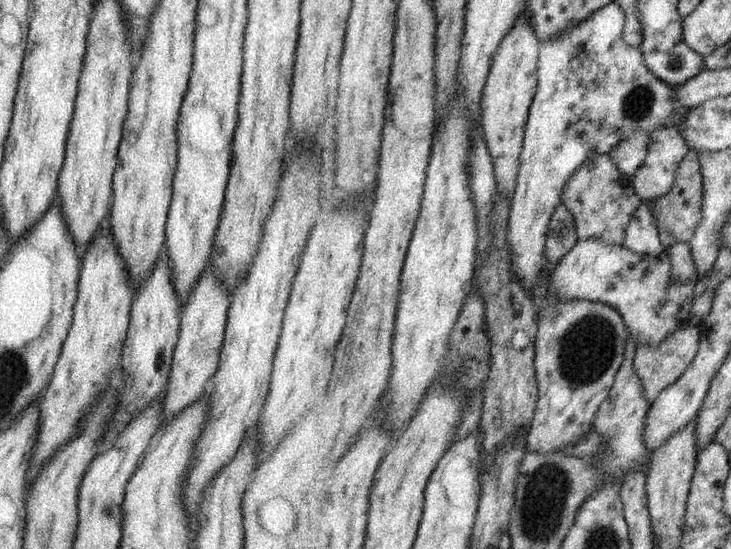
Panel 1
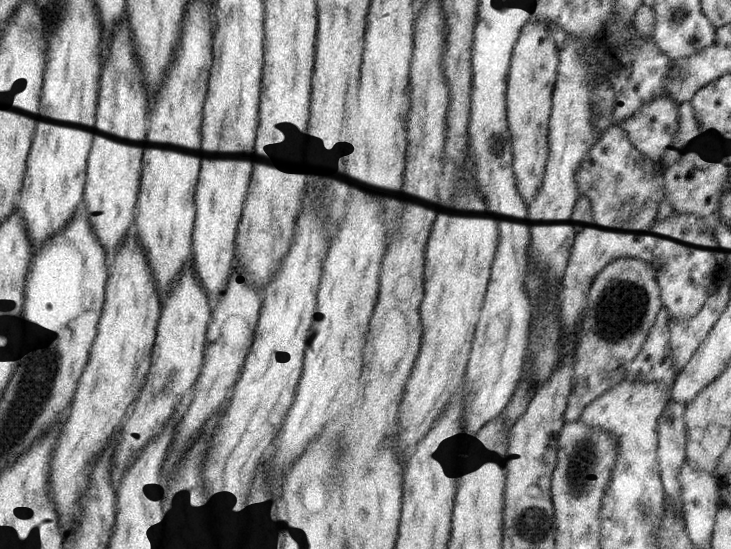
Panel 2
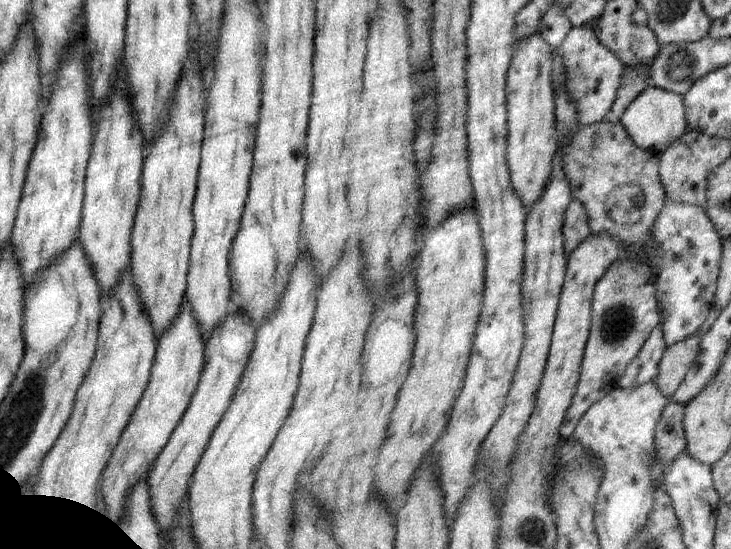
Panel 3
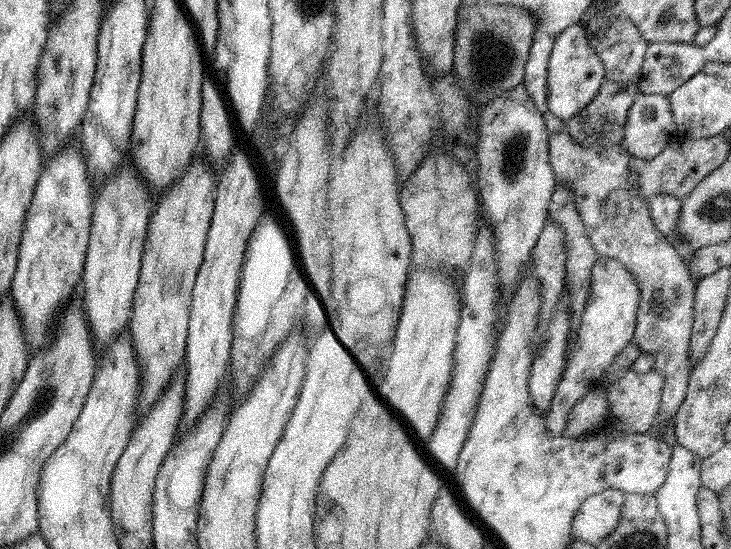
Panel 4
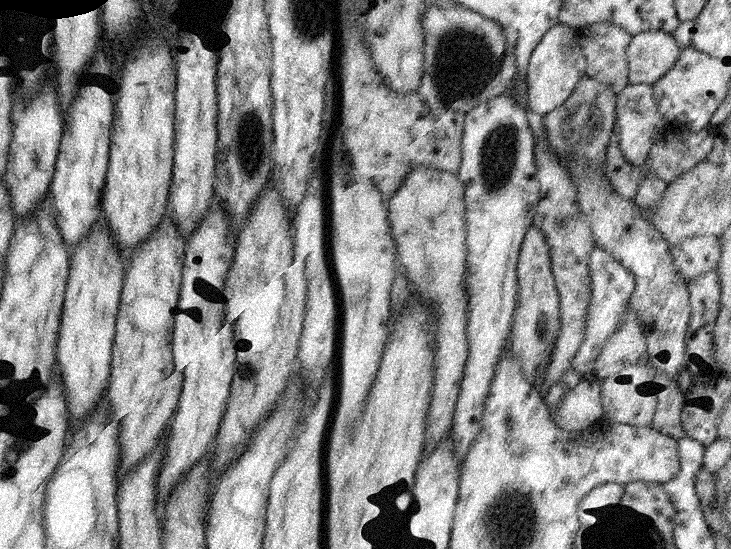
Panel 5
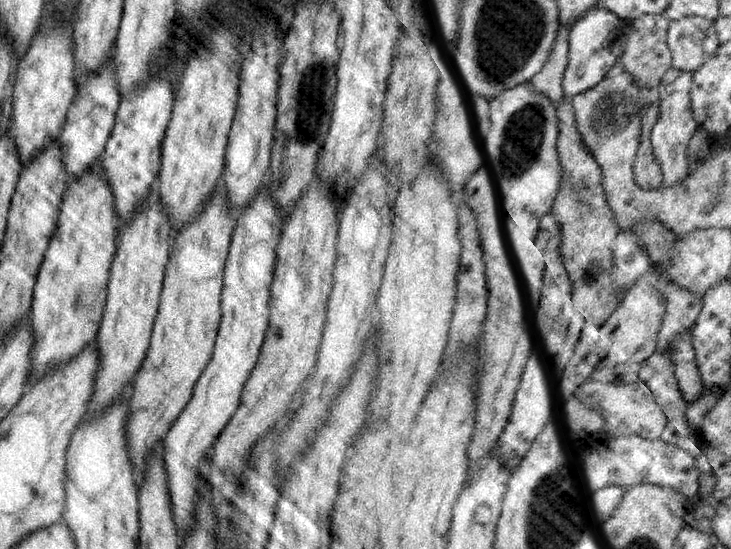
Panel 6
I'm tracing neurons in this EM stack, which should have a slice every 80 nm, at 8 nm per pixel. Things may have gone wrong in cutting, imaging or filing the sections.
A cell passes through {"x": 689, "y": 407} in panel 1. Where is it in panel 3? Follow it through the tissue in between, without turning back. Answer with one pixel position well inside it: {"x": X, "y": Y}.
{"x": 716, "y": 342}

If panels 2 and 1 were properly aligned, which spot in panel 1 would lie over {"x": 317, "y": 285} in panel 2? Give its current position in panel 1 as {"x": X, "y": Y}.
{"x": 285, "y": 312}

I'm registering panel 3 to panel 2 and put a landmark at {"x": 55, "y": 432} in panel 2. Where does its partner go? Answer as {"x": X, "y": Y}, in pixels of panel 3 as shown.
{"x": 54, "y": 437}

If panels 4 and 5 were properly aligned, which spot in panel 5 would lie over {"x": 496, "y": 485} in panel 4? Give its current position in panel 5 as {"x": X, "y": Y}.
{"x": 503, "y": 474}

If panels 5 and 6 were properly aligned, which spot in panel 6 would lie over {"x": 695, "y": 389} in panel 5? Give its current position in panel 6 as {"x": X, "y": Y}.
{"x": 697, "y": 384}

